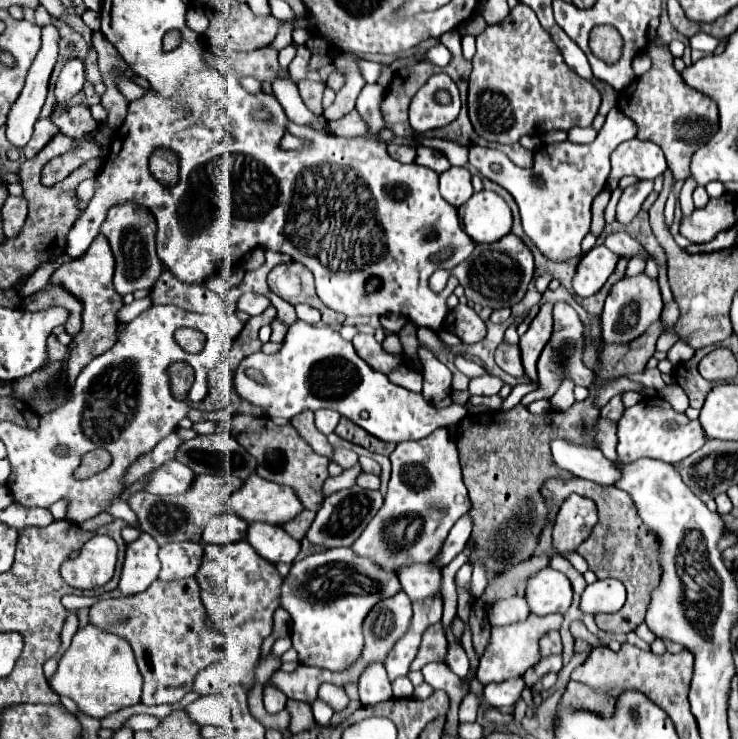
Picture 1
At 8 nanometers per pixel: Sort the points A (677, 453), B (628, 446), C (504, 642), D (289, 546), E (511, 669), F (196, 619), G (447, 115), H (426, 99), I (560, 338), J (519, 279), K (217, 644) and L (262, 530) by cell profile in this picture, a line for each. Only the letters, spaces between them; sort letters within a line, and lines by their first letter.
A B
C E
D L
F K
G H
I
J

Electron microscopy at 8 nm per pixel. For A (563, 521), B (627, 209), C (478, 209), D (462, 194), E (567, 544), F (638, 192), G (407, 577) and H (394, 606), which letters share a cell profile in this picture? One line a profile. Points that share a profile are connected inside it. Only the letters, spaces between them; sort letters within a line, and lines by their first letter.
A E
B F
C
D
G
H

